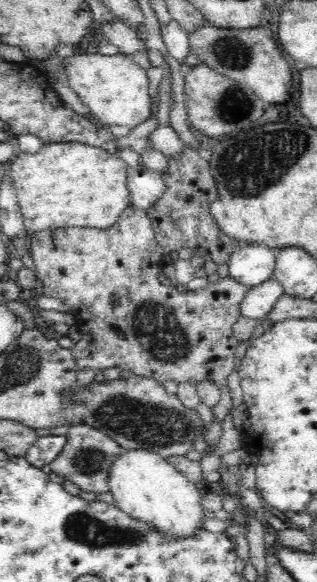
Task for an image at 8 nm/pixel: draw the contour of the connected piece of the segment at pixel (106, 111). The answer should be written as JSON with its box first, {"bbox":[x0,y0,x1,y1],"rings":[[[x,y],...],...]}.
{"bbox":[62,53,151,128],"rings":[[[83,53],[62,59],[69,86],[83,104],[104,125],[135,128],[151,115],[151,96],[146,71],[130,58],[119,53],[114,56],[102,56],[99,53]]]}

